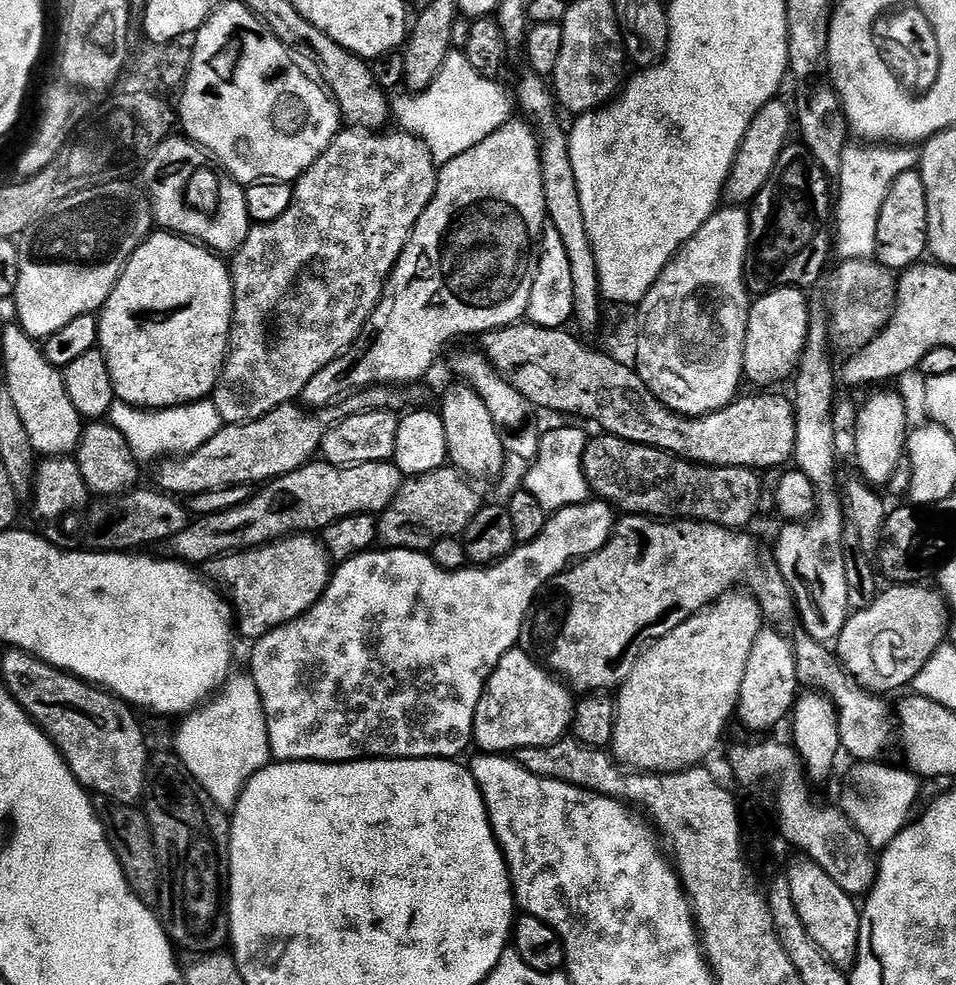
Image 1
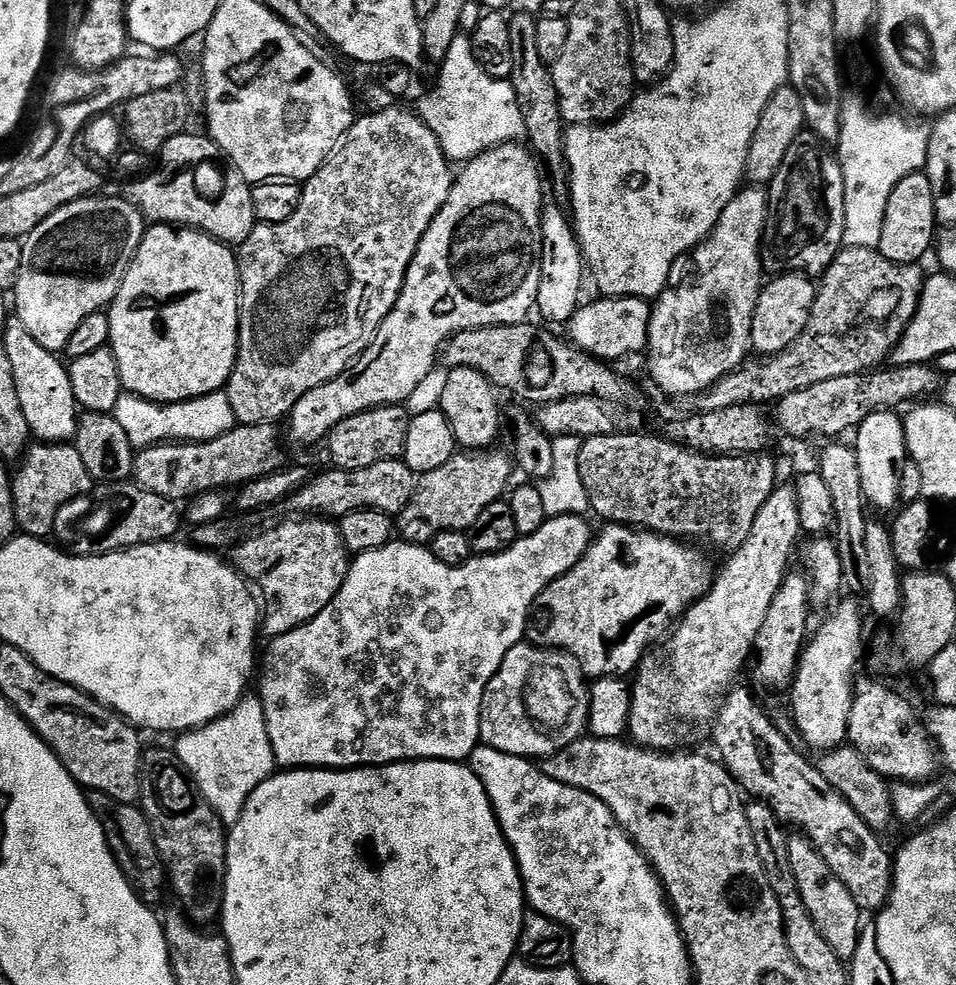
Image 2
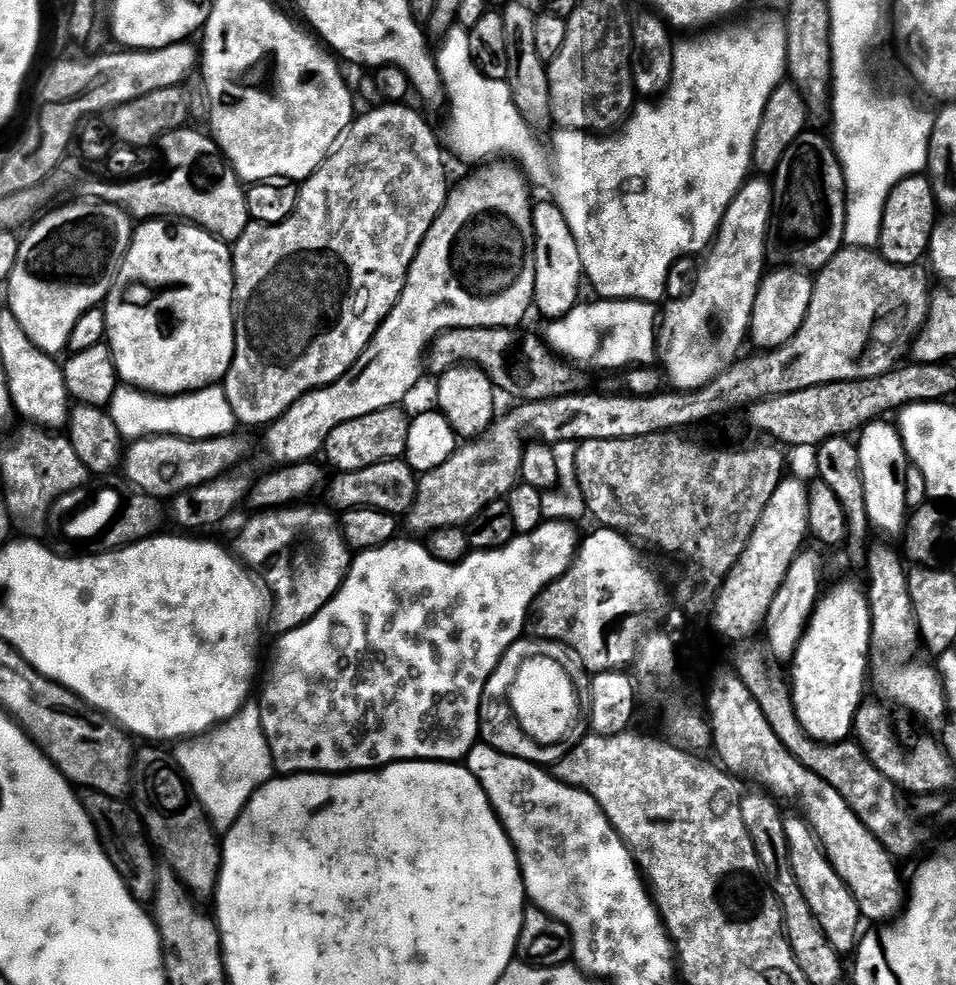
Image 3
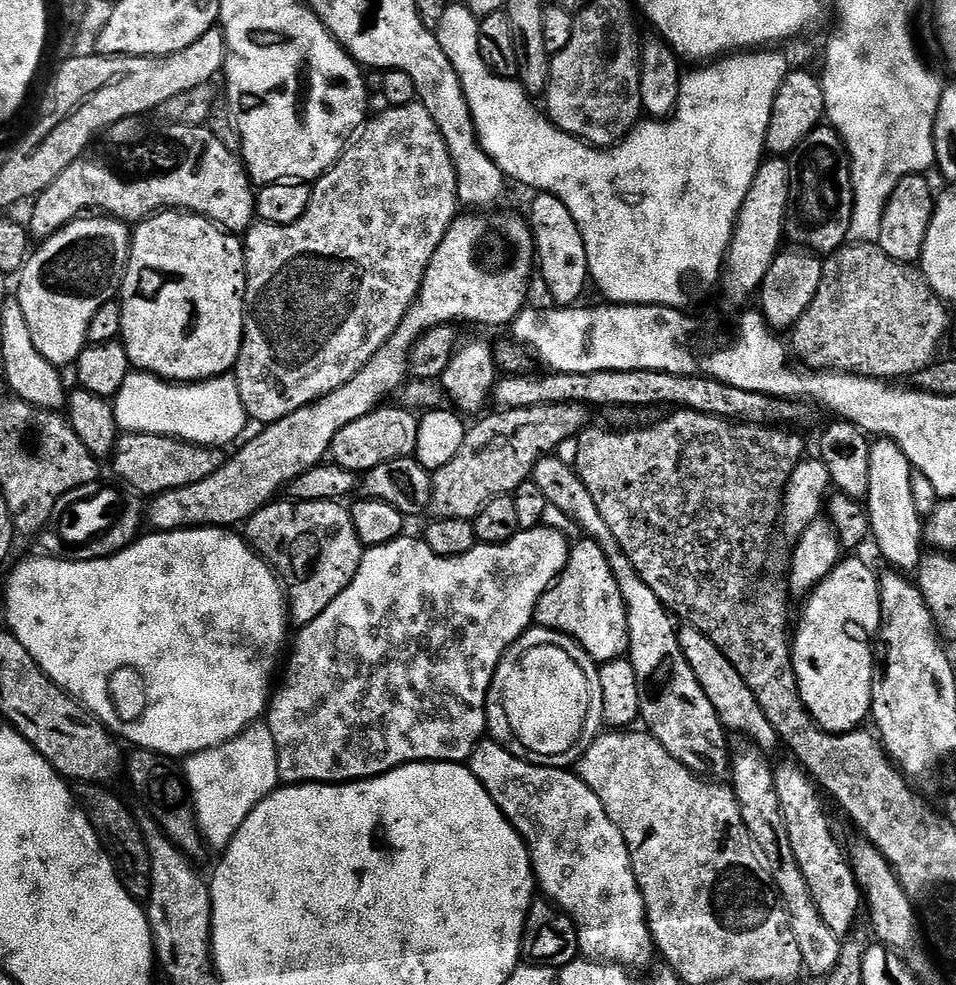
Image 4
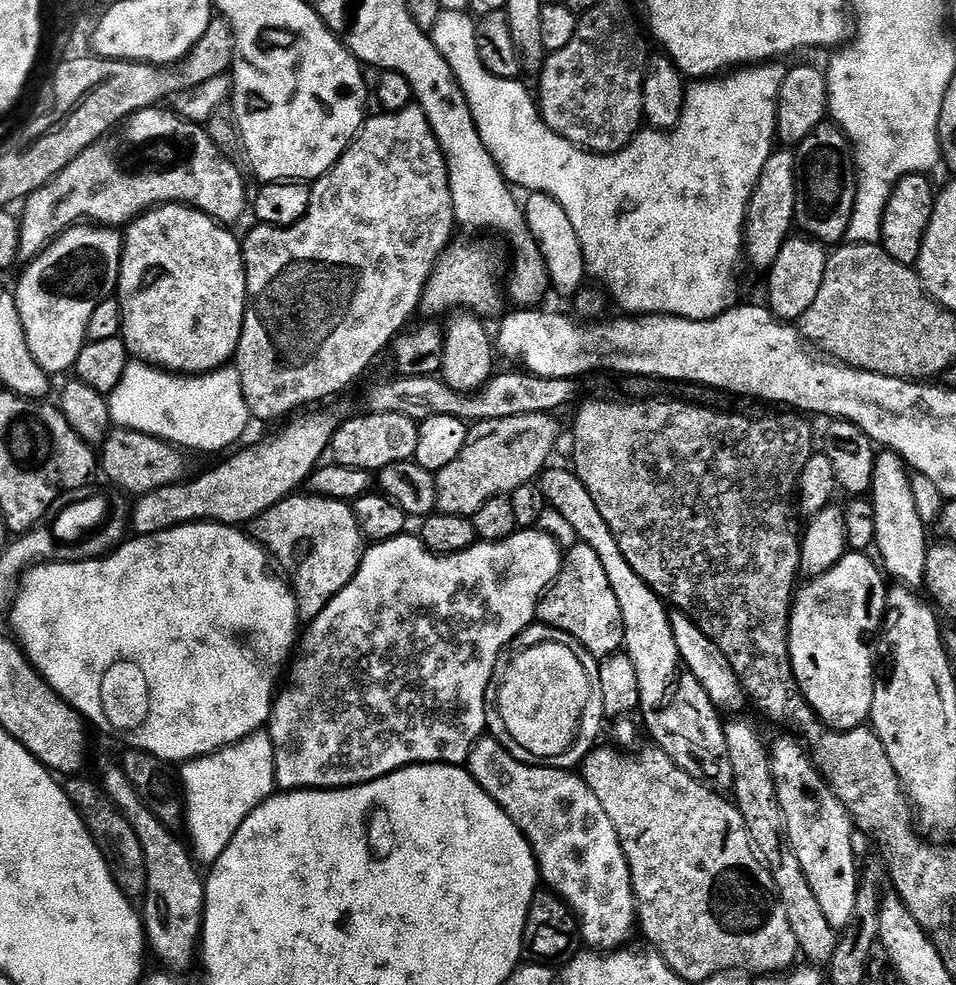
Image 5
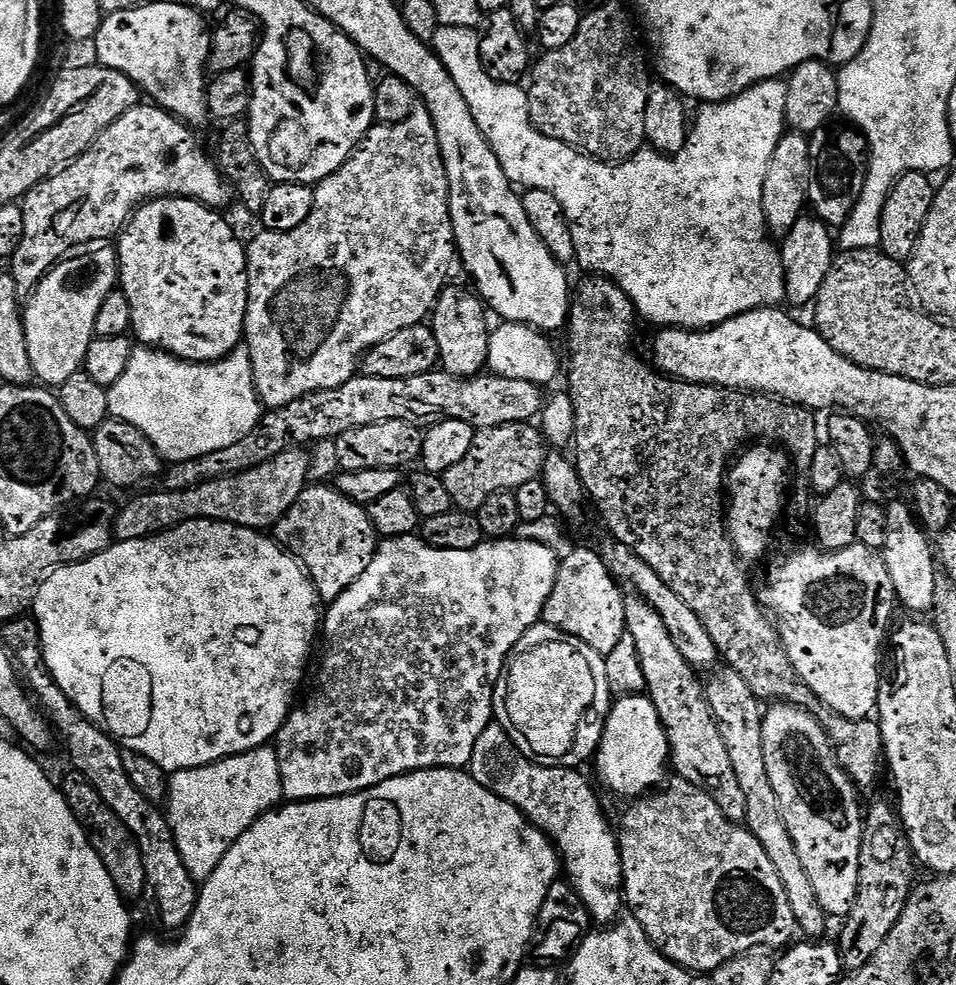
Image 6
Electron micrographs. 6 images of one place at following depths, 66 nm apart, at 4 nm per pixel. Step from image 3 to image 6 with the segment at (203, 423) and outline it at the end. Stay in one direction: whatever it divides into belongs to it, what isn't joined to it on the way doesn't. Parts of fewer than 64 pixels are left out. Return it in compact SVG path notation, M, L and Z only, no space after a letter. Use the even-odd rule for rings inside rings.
M140 346L133 351L122 378L118 378L118 382L107 389L107 394L109 413L124 424L138 429L168 462L214 454L214 450L226 450L226 446L234 446L238 438L246 438L262 415L262 405L256 399L256 388L252 385L248 357L244 354L211 364L190 364L166 352Z

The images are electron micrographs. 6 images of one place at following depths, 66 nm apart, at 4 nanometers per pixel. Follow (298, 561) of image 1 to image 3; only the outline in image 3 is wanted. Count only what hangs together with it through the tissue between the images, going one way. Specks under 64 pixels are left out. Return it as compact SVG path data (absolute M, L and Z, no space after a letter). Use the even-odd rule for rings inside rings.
M312 506L257 511L236 536L235 555L249 569L264 570L260 568L272 564L266 571L266 579L274 597L274 625L280 634L302 626L332 601L354 559L337 513L308 507ZM296 559L300 559L300 565L291 564Z

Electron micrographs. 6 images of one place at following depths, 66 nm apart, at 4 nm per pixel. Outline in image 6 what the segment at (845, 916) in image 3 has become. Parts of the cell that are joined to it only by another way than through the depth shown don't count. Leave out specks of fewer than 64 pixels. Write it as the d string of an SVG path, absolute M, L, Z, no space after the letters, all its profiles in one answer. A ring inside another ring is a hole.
M779 702L773 703L769 708L772 709L763 713L760 722L762 758L766 758L766 774L770 778L770 786L774 786L780 816L794 842L798 862L802 862L802 870L806 870L806 878L810 878L810 886L814 888L820 909L829 917L843 918L854 905L859 886L862 808L860 812L856 805L857 789L837 764L828 733L820 725L819 719L815 715L812 717L813 713L809 709Z

